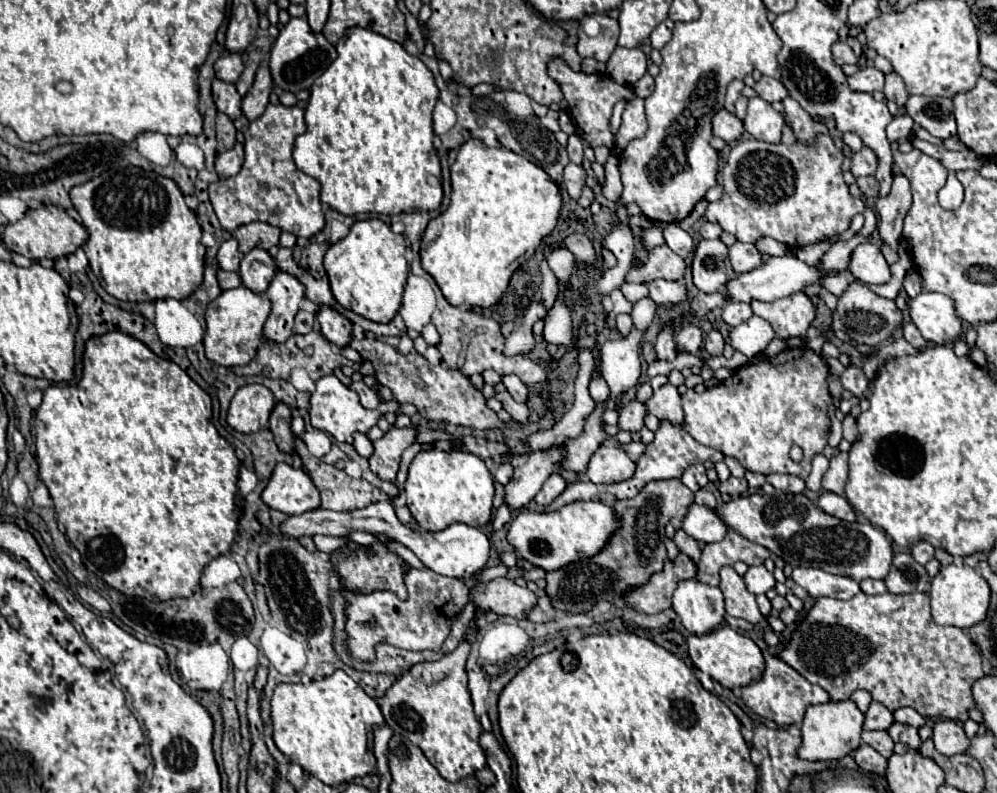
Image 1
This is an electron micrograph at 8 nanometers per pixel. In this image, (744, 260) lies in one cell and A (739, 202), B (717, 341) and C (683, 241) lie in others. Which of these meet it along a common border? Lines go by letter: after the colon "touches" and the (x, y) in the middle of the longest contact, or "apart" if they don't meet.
A: touches (746, 242)
B: apart
C: apart

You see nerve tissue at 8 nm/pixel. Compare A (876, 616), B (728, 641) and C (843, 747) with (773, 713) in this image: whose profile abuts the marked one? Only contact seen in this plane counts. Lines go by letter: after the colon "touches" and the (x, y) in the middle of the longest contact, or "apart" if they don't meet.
A: touches (802, 675)
B: touches (762, 674)
C: touches (811, 705)

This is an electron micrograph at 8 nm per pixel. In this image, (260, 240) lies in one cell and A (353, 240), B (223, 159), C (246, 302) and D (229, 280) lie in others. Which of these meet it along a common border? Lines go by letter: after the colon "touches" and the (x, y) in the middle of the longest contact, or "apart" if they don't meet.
A: apart
B: apart
C: apart
D: apart

